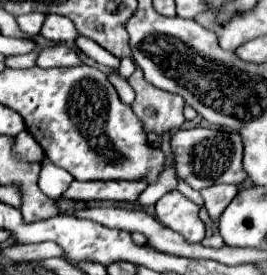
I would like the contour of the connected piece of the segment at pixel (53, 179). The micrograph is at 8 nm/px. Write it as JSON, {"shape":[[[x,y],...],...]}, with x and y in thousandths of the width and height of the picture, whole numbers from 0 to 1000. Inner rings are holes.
{"shape":[[[172,567],[161,575],[142,676],[176,716],[221,724],[273,655],[262,629],[199,600]]]}

